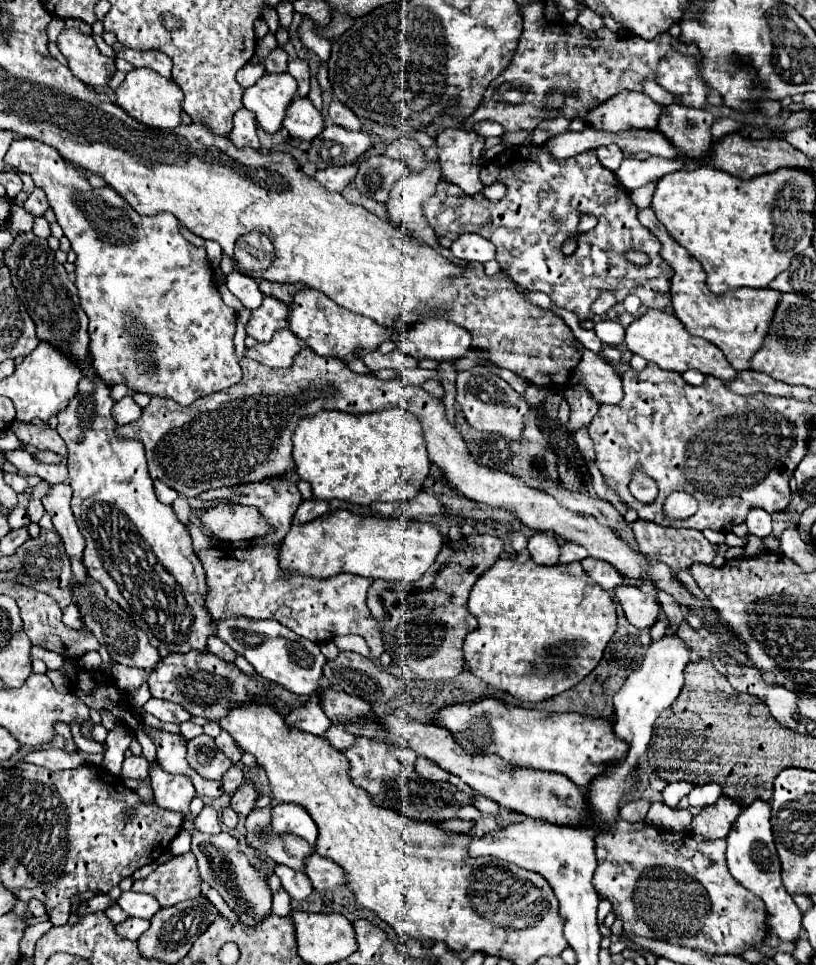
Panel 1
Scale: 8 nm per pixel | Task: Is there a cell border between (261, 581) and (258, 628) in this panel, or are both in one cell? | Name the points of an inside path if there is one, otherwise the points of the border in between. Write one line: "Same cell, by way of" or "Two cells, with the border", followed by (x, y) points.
Two cells, with the border (219, 621), (220, 619), (236, 618), (239, 616), (254, 619), (271, 619), (289, 627), (297, 635)

